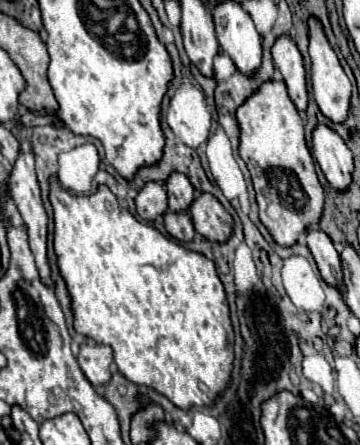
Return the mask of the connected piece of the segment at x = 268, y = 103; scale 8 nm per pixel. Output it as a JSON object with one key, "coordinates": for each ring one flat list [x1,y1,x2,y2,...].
{"coordinates":[[267,80,259,86,255,94,251,94,235,112,237,124,239,124,239,154,243,162,249,168,253,188,257,194,257,204,259,204,259,218,261,222,269,228,271,236,275,242,281,246,291,246,297,242,299,234,303,234,307,228,315,226,321,218,323,212,323,186,317,180,315,174,315,164,309,154,309,148,305,144,305,128,303,120,293,106,293,100,287,94,287,86,283,80]]}

